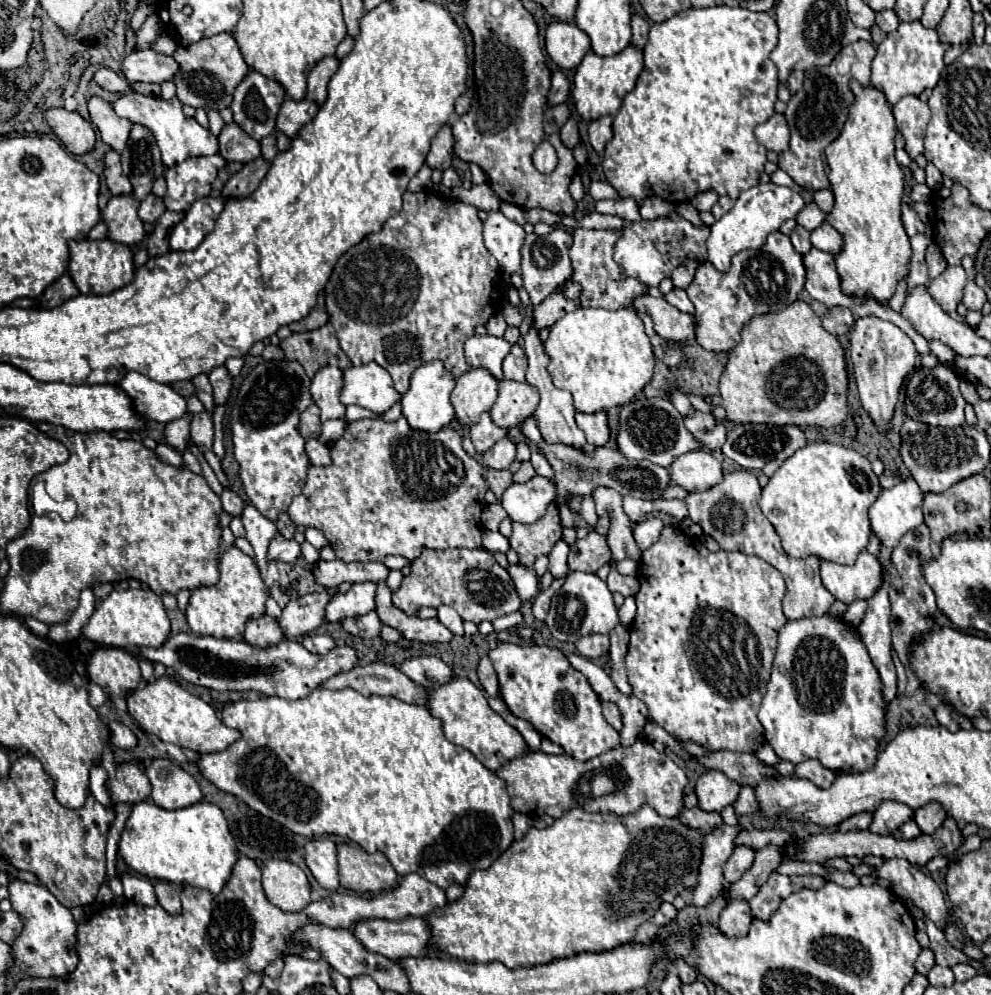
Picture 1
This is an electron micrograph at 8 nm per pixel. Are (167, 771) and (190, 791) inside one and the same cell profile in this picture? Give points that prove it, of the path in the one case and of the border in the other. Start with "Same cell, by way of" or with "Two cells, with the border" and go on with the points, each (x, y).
Same cell, by way of (180, 787), (188, 795)

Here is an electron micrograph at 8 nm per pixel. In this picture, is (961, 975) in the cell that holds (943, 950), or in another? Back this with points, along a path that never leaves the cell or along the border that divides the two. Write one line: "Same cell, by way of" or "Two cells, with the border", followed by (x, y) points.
Two cells, with the border (952, 969), (954, 966), (956, 966), (956, 964), (959, 963), (970, 963), (973, 967), (978, 968)

